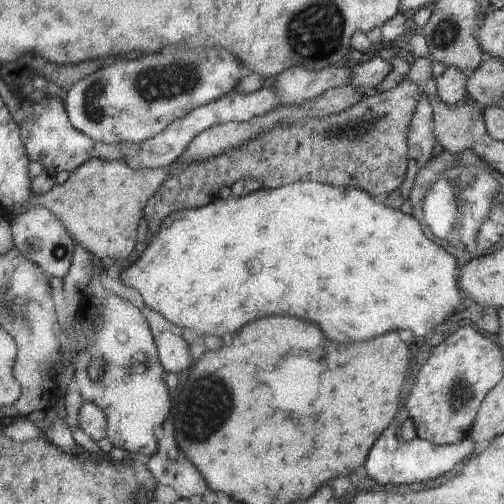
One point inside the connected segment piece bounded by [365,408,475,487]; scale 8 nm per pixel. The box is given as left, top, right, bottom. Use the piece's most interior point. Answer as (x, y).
(390, 462)

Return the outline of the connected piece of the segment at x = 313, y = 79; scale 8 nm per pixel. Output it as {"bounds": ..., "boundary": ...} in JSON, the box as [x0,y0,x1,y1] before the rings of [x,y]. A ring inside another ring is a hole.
{"bounds":[270,60,351,107],"boundary":[[[349,60],[337,66],[327,66],[317,72],[305,70],[302,66],[294,66],[280,72],[270,87],[279,98],[279,106],[288,107],[305,100],[311,101],[339,85],[347,85],[351,78],[349,67]]]}

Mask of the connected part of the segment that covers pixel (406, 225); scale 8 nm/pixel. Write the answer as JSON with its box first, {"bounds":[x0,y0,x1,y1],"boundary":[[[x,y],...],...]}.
{"bounds":[119,181,463,344],"boundary":[[[305,181],[280,186],[273,190],[259,189],[239,198],[231,196],[225,200],[215,199],[215,202],[207,203],[207,206],[180,210],[171,214],[162,222],[160,230],[155,234],[155,239],[152,242],[151,246],[146,245],[147,252],[141,254],[143,258],[137,264],[133,263],[126,270],[123,269],[119,279],[125,287],[138,290],[142,302],[151,310],[161,314],[167,322],[173,325],[173,329],[176,331],[189,332],[189,330],[193,330],[197,334],[213,334],[213,336],[221,336],[225,332],[231,334],[237,328],[241,328],[243,322],[259,318],[259,310],[261,310],[261,316],[279,314],[279,316],[293,316],[293,318],[313,322],[319,326],[319,330],[323,332],[323,336],[327,340],[333,340],[339,344],[369,340],[369,338],[375,338],[375,336],[391,332],[391,330],[401,330],[401,322],[403,322],[403,328],[409,328],[415,336],[423,336],[423,334],[431,332],[431,328],[435,328],[442,321],[451,318],[451,312],[461,304],[461,296],[463,296],[457,288],[456,274],[459,268],[455,264],[455,258],[439,248],[435,242],[431,242],[423,236],[423,230],[415,217],[403,214],[399,210],[391,210],[391,208],[375,202],[367,192],[357,190],[357,188],[335,188],[335,186],[325,186],[325,184],[318,182]]]}

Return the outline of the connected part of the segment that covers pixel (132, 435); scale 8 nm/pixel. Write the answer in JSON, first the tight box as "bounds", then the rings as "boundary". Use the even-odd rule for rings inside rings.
{"bounds":[73,278,171,458],"boundary":[[[99,278],[86,285],[80,301],[83,307],[88,303],[91,311],[102,309],[106,312],[106,317],[103,318],[105,322],[99,334],[87,336],[89,344],[87,353],[75,355],[73,377],[80,388],[81,398],[106,411],[108,438],[113,446],[148,458],[155,456],[159,452],[159,444],[153,430],[156,427],[161,428],[163,422],[167,420],[171,412],[171,398],[169,388],[163,379],[166,369],[160,360],[159,350],[147,319],[145,320],[143,312],[131,300],[115,296],[103,288]],[[135,354],[144,354],[151,361],[150,366],[146,366],[142,374],[131,372]],[[97,358],[105,360],[106,369],[101,380],[91,381],[89,364]]]}

